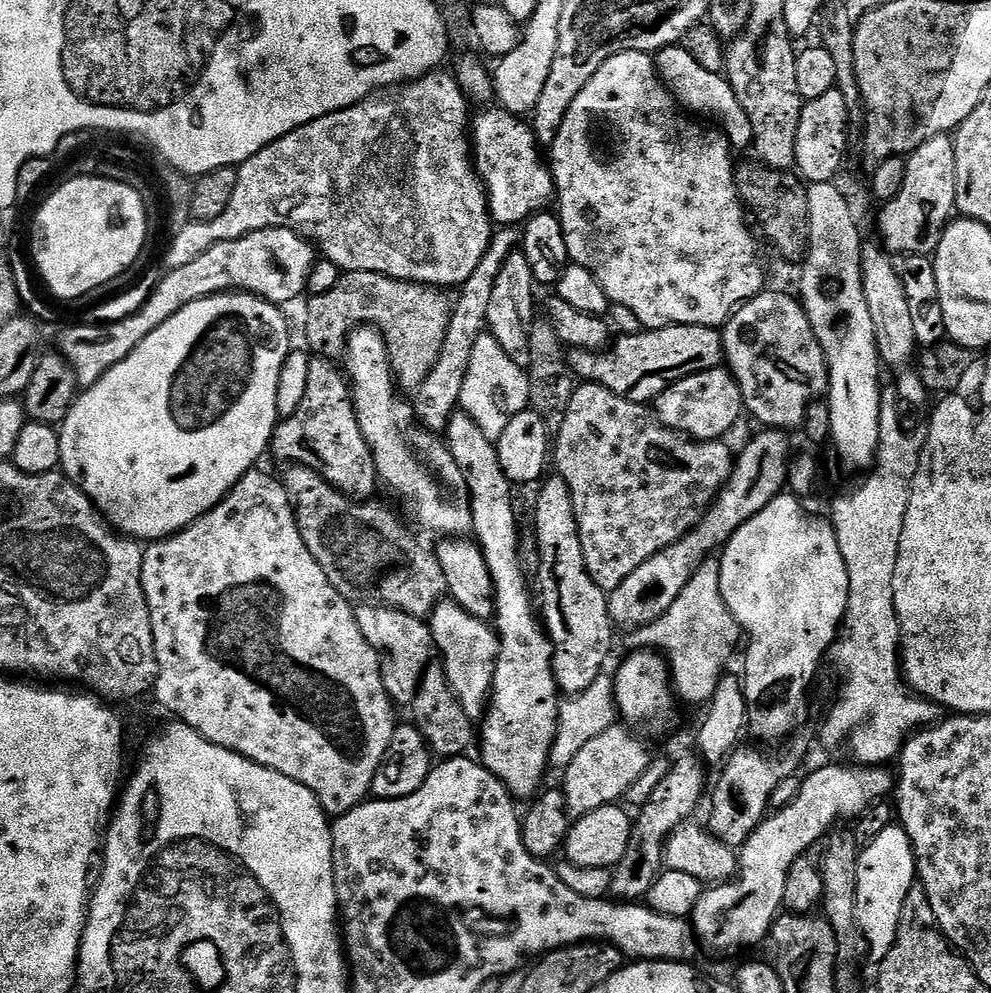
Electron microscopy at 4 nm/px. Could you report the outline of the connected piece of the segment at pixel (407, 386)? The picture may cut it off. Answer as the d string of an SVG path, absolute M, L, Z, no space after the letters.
M345 272L327 294L318 294L307 301L308 313L304 316L304 336L309 344L307 347L317 357L340 358L344 355L344 346L348 343L349 334L355 328L371 326L384 335L388 357L392 363L392 374L396 377L399 391L415 394L422 382L426 382L426 374L434 370L434 362L446 338L446 330L452 317L452 304L449 297L447 300L444 296L447 295L441 289L431 288L429 284L412 284L408 280L395 280L386 274L373 272Z

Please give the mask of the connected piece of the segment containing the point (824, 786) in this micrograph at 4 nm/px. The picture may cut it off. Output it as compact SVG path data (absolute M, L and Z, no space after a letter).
M832 764L829 768L820 768L817 772L812 772L809 774L805 780L801 779L799 781L798 787L796 789L796 797L785 805L784 808L777 808L771 813L767 818L765 818L762 823L754 830L754 834L750 834L750 838L746 841L741 848L738 850L738 867L736 869L736 875L732 877L731 880L709 887L707 890L701 891L698 902L694 906L692 915L690 917L690 923L692 928L696 932L696 939L701 945L704 944L712 952L736 952L739 948L752 948L755 944L760 944L769 939L770 933L772 931L772 924L776 920L776 917L780 915L782 909L784 908L784 895L786 894L786 874L790 870L790 866L794 866L794 862L801 859L805 855L804 852L808 847L811 846L815 840L823 841L825 837L829 835L837 827L836 824L839 820L849 820L849 822L855 821L863 812L866 811L871 804L883 801L885 798L891 797L894 792L894 776L893 773L888 773L889 770L884 766L851 766L852 768L839 768L838 765Z

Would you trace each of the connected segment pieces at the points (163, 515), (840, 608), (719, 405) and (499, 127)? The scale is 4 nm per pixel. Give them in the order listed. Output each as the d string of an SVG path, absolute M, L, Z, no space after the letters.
M220 292L217 296L198 298L198 302L190 302L186 306L182 306L182 310L178 310L178 314L174 314L174 318L166 318L166 322L162 322L162 326L158 326L158 330L154 330L154 334L150 334L150 338L146 338L146 342L142 342L126 359L122 362L118 362L118 366L111 368L94 386L83 389L83 391L77 395L76 400L72 403L70 414L58 428L60 445L62 446L60 468L64 475L69 476L69 478L92 499L100 515L116 529L117 533L123 534L137 542L164 540L168 536L173 536L175 532L189 528L195 520L202 518L202 514L206 514L211 508L221 504L227 492L229 492L246 473L253 471L253 469L259 465L256 463L259 462L260 455L262 455L263 452L267 453L269 451L272 443L272 431L276 428L278 423L276 414L276 407L278 406L278 374L282 374L282 362L286 362L290 351L290 345L288 345L288 320L280 312L283 311L281 311L277 305L266 302L260 296L252 296L248 292Z
M776 496L774 502L758 510L750 522L729 538L718 556L722 598L747 640L749 636L742 681L748 704L747 723L750 732L760 740L783 741L795 733L792 731L808 700L808 687L820 668L820 659L829 655L848 609L850 578L846 574L846 562L842 562L842 550L838 550L836 531L825 517L823 520L807 512L800 504L803 504L801 497Z
M727 367L702 370L702 374L690 374L674 386L670 386L654 401L656 417L667 428L673 428L693 440L718 440L727 437L727 432L745 415L742 390Z
M488 106L477 111L470 124L470 147L474 157L474 167L477 176L484 182L484 190L488 194L488 210L492 219L500 226L520 226L529 216L545 211L548 203L553 203L556 194L556 183L552 180L551 167L540 157L541 145L536 143L536 133L531 123L521 122L511 112L504 111L499 106Z

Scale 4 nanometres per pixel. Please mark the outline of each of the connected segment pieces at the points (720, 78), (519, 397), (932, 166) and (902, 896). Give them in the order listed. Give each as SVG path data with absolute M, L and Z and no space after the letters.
M683 46L662 48L655 53L654 59L656 71L660 73L660 78L669 92L676 97L679 107L697 117L709 116L712 119L709 121L719 125L737 153L749 151L752 148L754 130L750 126L750 118L746 118L746 110L742 110L738 102L738 94L734 94L727 75L698 66L690 50L686 50Z
M482 335L478 338L478 342L474 342L474 350L470 354L470 370L466 370L466 382L462 382L459 407L467 416L474 418L474 422L478 422L478 430L482 430L482 434L486 434L486 438L490 438L493 442L502 438L502 430L506 430L506 422L510 422L514 414L525 411L530 404L528 373L516 363L513 357L500 349L492 335Z
M935 136L918 146L907 157L906 182L894 199L880 212L880 236L889 253L901 256L932 256L956 212L955 139Z
M899 826L887 828L882 830L882 834L878 834L878 838L863 845L856 863L856 873L856 923L862 936L864 932L868 939L873 961L879 962L884 960L892 949L892 943L898 934L898 922L902 918L902 905L906 902L906 894L910 894L912 885L918 880L916 855L906 830Z

